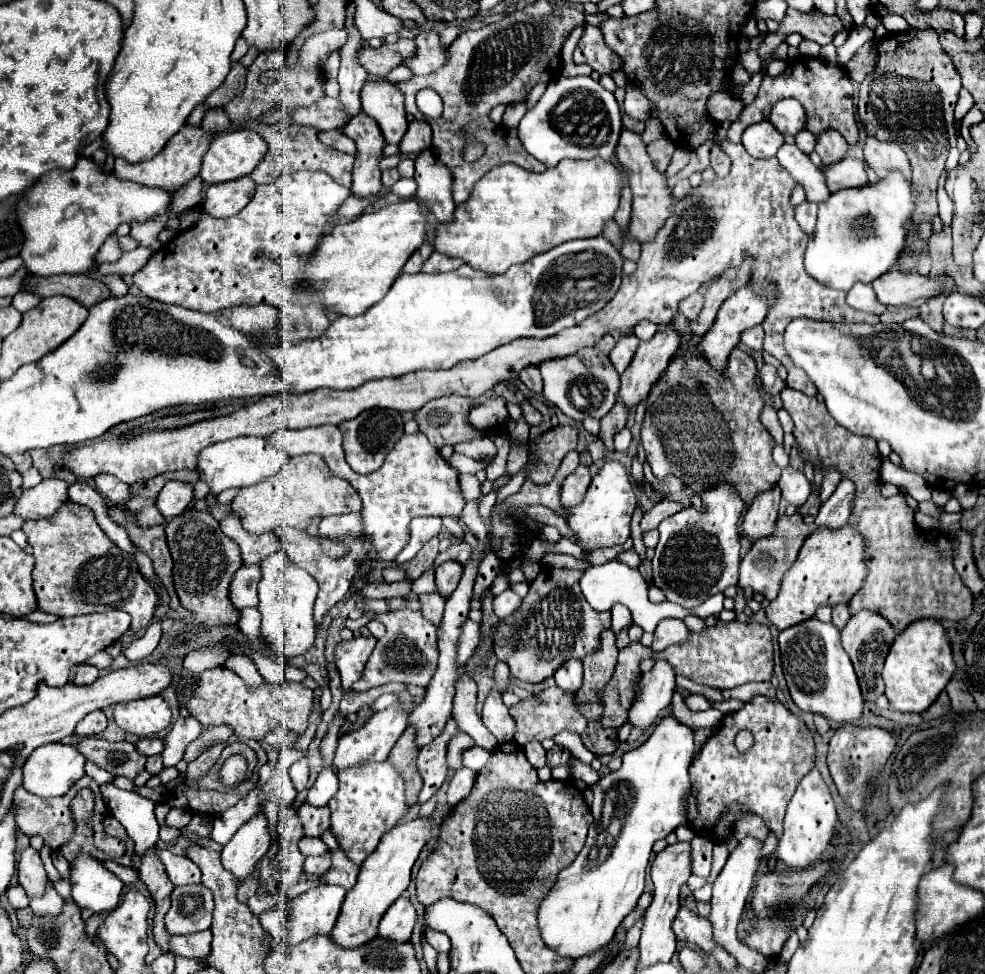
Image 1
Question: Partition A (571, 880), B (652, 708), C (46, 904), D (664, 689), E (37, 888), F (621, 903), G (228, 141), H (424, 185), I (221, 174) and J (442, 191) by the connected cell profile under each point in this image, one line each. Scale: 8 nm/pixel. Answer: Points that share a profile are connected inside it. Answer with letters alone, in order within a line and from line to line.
A F
B D
C
E
G I
H J

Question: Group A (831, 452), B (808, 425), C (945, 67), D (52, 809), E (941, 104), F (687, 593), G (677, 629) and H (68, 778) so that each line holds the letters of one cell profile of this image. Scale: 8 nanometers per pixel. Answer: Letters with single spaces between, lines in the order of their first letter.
A B
C E
D
F
G
H

